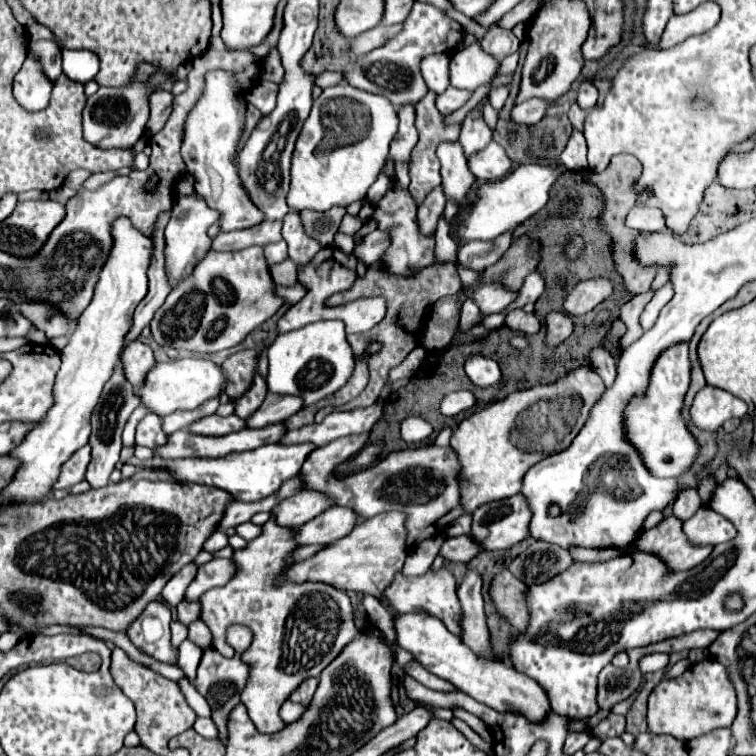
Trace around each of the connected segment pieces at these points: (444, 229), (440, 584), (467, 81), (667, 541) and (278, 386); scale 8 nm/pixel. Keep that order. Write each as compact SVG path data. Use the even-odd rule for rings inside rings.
M441 216L437 224L437 262L455 262L457 252L455 242L449 238L449 222Z
M443 566L439 572L427 572L423 576L403 576L401 572L395 574L393 582L383 590L379 602L383 606L395 608L397 612L409 612L409 610L427 610L429 614L437 616L451 632L455 632L457 636L461 634L459 628L459 620L461 620L461 606L457 600L457 592L455 592L455 578L453 574Z
M473 44L461 52L455 52L451 58L451 86L463 90L475 90L495 76L499 62L485 54L479 44Z
M665 516L657 526L643 530L635 542L635 548L665 560L665 564L673 570L689 570L708 558L713 546L689 544L681 526L683 520L677 516Z
M341 320L315 322L277 336L277 340L269 346L267 388L271 394L301 396L305 408L343 388L353 374L353 368L355 362L351 346L345 338L345 324L341 324Z

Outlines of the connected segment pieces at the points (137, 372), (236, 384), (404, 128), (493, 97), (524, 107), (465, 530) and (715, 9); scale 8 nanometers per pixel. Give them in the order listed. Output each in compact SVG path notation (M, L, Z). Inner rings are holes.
M139 340L129 342L127 348L123 350L121 364L123 364L125 378L133 384L133 388L139 388L141 380L145 380L145 372L149 372L149 368L153 368L155 364L153 350Z
M255 350L235 352L221 364L221 368L227 380L225 392L227 396L233 396L233 400L237 400L247 392L247 388L253 382L253 374L257 368L257 352Z
M405 104L397 108L399 114L399 132L391 144L391 158L397 162L405 162L411 156L411 150L417 144L417 128L415 128L415 104Z
M499 86L499 88L493 88L493 90L489 92L489 100L491 100L493 108L499 112L499 110L501 110L501 106L505 104L505 100L507 100L507 86Z
M527 100L525 104L519 104L511 110L511 122L519 126L533 126L545 116L549 106L551 102L545 100Z
M464 514L458 519L452 521L449 524L449 529L447 526L446 536L455 537L460 535L467 535L471 530L472 518L469 514Z
M705 2L685 16L671 16L661 34L659 48L669 48L689 36L707 32L717 24L717 20L719 20L719 6L713 2Z

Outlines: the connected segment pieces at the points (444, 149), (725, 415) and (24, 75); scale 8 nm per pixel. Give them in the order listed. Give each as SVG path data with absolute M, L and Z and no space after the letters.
M441 142L437 146L437 158L441 162L445 196L463 202L467 190L475 182L475 176L467 168L463 146L459 142Z
M705 386L693 400L689 408L691 422L701 430L717 430L729 418L743 418L747 414L747 404L737 400L733 394Z
M27 56L23 68L19 70L19 74L15 76L15 82L13 82L15 100L27 112L39 112L39 110L47 108L51 88L53 88L53 82L43 74L41 64L35 58Z

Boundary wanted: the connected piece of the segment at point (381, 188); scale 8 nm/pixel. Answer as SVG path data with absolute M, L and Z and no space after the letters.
M380 172L377 180L369 188L366 198L371 204L377 204L389 189L390 180L383 172Z

